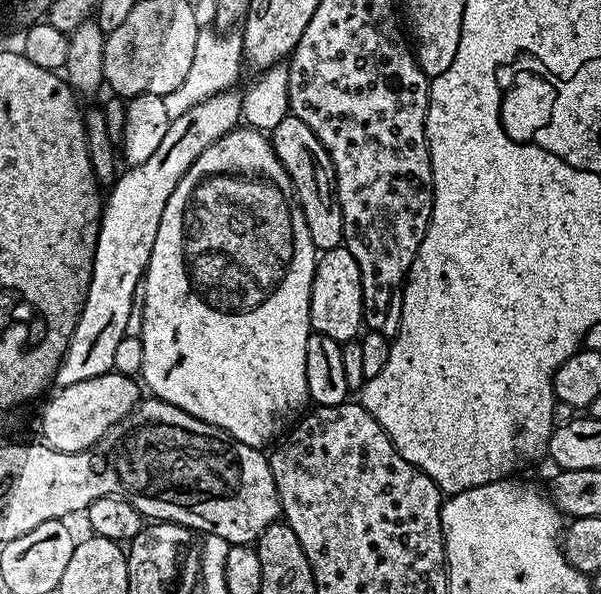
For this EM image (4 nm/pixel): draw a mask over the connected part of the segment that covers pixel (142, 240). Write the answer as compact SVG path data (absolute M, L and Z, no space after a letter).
M225 92L210 96L205 102L200 102L194 108L190 108L190 112L184 112L182 116L171 119L166 137L162 139L162 144L158 144L154 156L150 156L150 160L146 160L146 164L125 169L125 174L123 171L112 183L102 206L88 291L84 297L78 320L74 324L74 332L68 341L64 359L56 369L54 382L57 387L79 384L81 380L94 380L94 376L113 373L114 351L118 349L118 344L122 344L122 340L129 333L128 321L132 318L132 301L135 298L137 301L144 272L148 269L150 252L154 248L154 236L158 236L158 224L162 224L162 212L166 212L166 200L170 200L178 180L182 180L182 176L188 171L190 164L194 164L194 160L198 160L198 156L202 156L202 152L206 152L206 148L210 144L214 144L214 140L237 129L241 122L242 98L239 93Z

